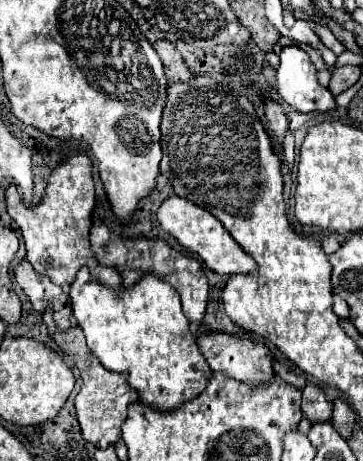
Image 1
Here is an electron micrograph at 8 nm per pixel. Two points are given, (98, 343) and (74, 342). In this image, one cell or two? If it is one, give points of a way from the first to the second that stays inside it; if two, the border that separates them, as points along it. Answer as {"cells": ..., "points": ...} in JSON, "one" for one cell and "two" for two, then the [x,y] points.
{"cells":"two","points":[[75,323],[79,324],[80,328],[82,328],[87,347],[99,358],[100,364],[112,372],[128,373],[128,384],[132,387]]}

